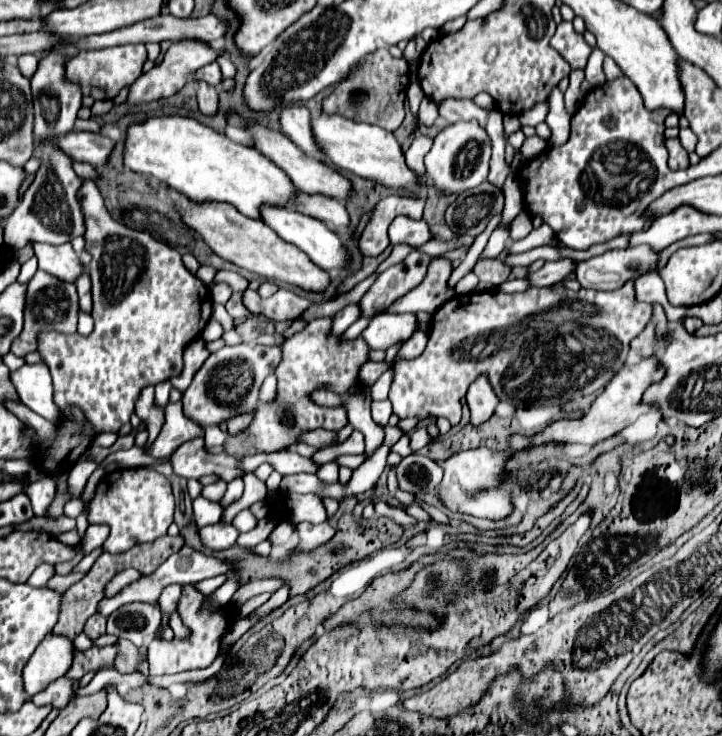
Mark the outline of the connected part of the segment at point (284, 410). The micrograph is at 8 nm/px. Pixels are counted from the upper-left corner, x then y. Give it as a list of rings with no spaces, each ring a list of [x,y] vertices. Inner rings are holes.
[[[333,315],[313,319],[301,333],[283,341],[283,361],[279,363],[277,377],[277,397],[269,403],[259,403],[253,421],[239,435],[229,435],[223,443],[223,453],[233,457],[245,457],[255,453],[275,453],[283,451],[295,443],[305,431],[327,429],[337,431],[347,423],[347,411],[339,407],[323,407],[311,401],[313,391],[333,391],[337,395],[357,393],[363,389],[359,381],[359,369],[369,361],[371,347],[365,339],[343,339],[343,335],[333,335]]]

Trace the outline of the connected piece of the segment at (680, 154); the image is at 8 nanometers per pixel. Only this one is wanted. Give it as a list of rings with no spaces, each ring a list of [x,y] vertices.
[[[667,139],[665,147],[669,151],[669,167],[671,169],[687,169],[689,167],[687,151],[681,147],[679,139]]]

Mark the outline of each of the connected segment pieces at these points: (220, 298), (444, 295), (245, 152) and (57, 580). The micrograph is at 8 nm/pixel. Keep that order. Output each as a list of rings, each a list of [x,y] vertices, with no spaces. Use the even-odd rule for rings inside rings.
[[[215,283],[211,287],[211,297],[213,297],[215,303],[225,305],[229,301],[229,297],[231,297],[231,287],[227,283]]]
[[[445,257],[433,259],[429,265],[427,277],[421,285],[411,289],[403,299],[397,299],[389,311],[407,311],[407,313],[433,313],[445,299],[451,299],[455,295],[455,289],[449,287],[451,277],[451,261]]]
[[[149,117],[141,123],[131,123],[127,127],[123,165],[135,173],[155,177],[193,201],[227,201],[251,219],[259,219],[261,203],[285,207],[297,193],[287,175],[255,147],[239,145],[193,117]]]
[[[70,573],[67,575],[54,575],[47,583],[47,588],[64,593],[71,585],[80,581],[87,573]]]

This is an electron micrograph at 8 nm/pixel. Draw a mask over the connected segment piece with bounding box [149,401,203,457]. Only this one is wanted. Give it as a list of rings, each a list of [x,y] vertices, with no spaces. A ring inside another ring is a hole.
[[[181,401],[169,403],[165,407],[163,429],[161,429],[157,441],[153,443],[153,447],[149,449],[149,455],[151,457],[167,457],[181,443],[195,439],[195,437],[203,437],[203,427],[199,423],[193,423],[193,419],[185,419]]]

